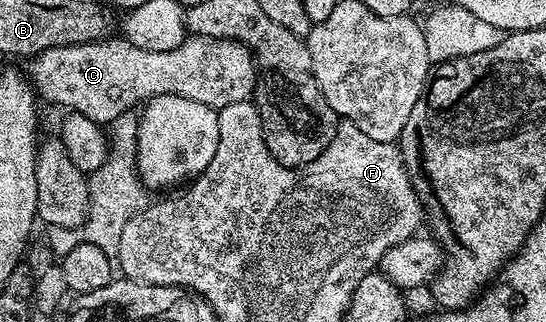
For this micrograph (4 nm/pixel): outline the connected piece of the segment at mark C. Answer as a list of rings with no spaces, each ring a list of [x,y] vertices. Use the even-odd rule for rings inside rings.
[[[187,35],[185,42],[176,46],[176,50],[140,50],[140,46],[132,46],[132,42],[125,38],[117,39],[107,38],[96,44],[52,46],[25,61],[25,75],[43,101],[46,99],[50,104],[59,104],[62,110],[84,114],[84,118],[92,118],[92,122],[103,126],[109,126],[116,118],[120,118],[120,114],[137,109],[157,96],[192,98],[194,104],[204,102],[204,106],[212,110],[232,102],[244,102],[253,97],[254,85],[260,79],[260,69],[253,51],[238,40]]]

